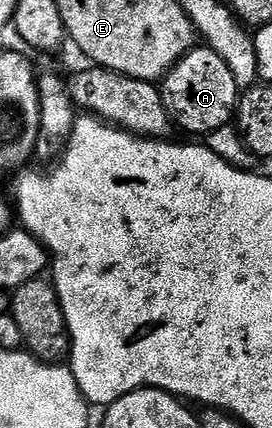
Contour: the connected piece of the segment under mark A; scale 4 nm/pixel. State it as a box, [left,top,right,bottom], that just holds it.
[160,45,240,137]

